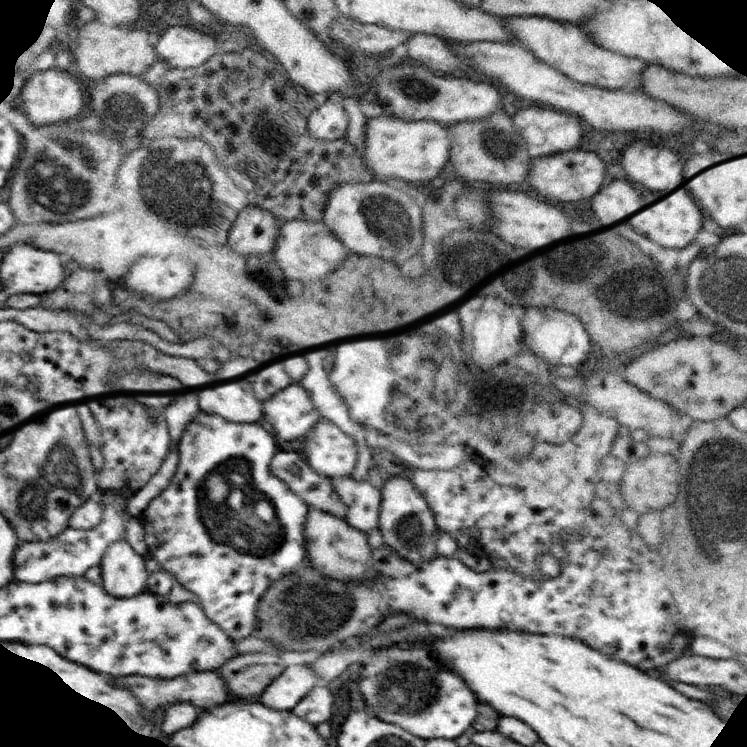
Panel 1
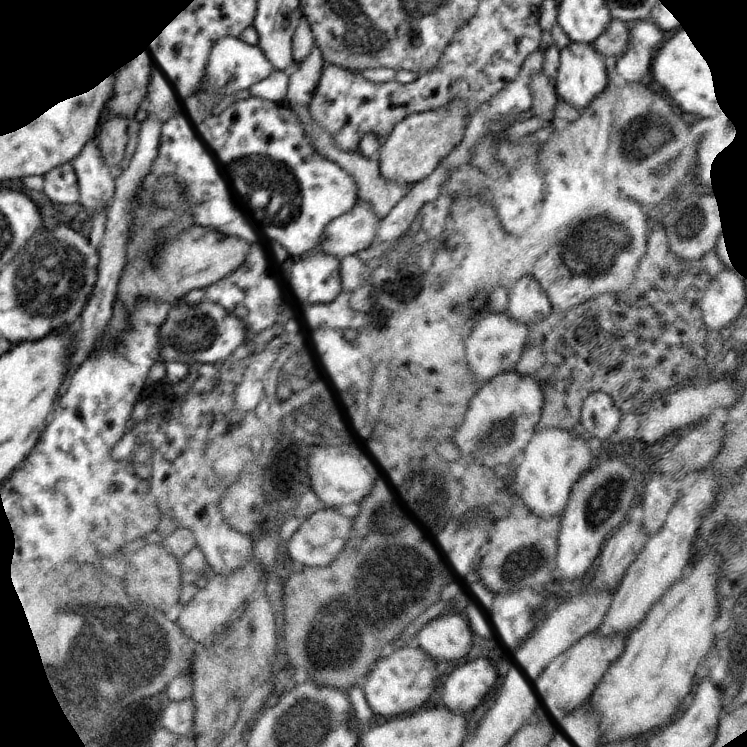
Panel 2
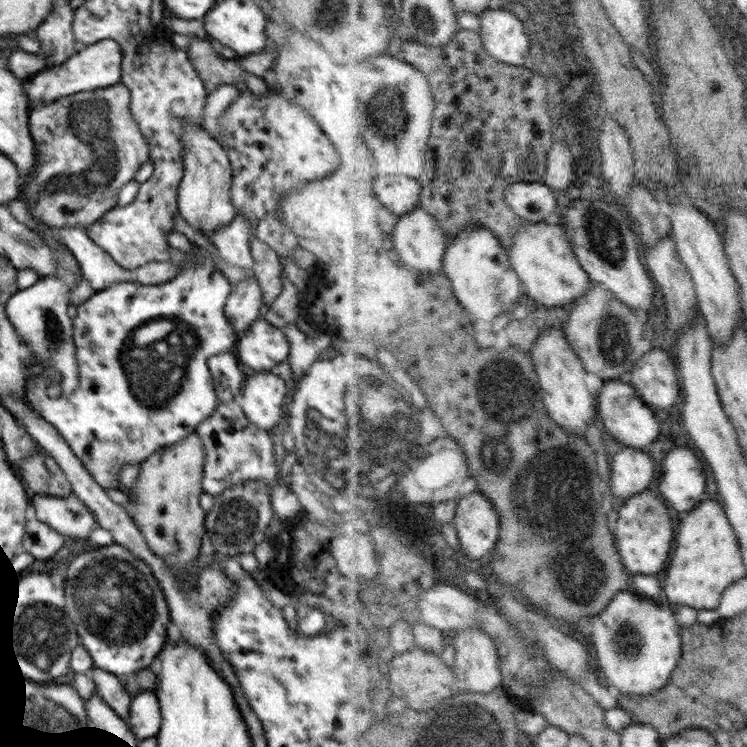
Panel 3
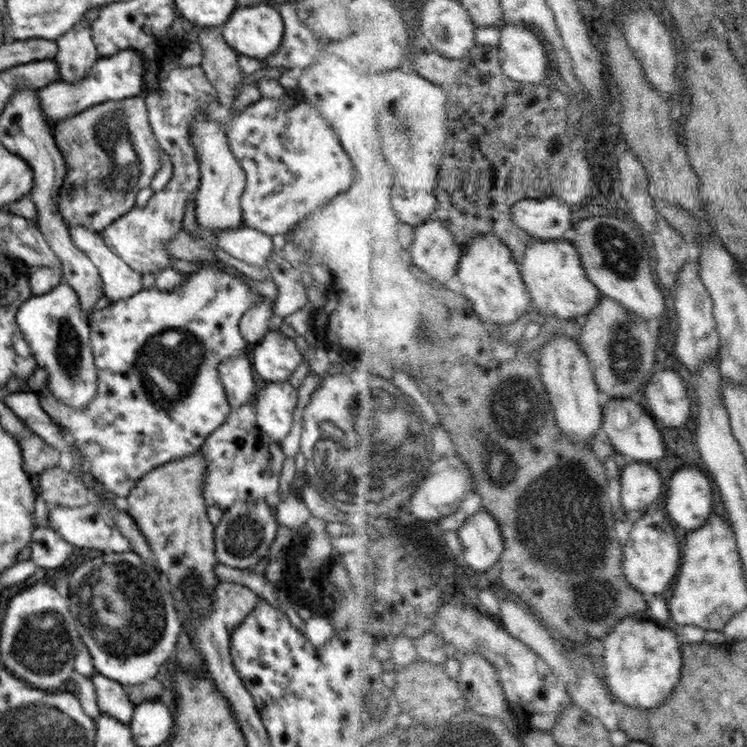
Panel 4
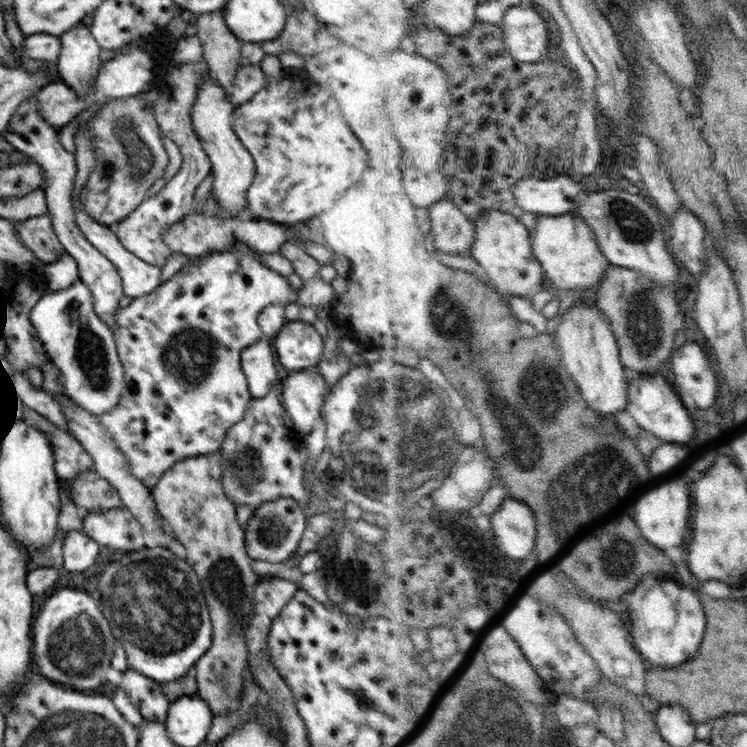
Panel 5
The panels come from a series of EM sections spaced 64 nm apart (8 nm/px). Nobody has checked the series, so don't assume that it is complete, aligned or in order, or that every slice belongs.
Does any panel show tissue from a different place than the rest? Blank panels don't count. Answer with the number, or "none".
none

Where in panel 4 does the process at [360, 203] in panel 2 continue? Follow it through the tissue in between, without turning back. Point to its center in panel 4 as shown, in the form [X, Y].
[255, 325]

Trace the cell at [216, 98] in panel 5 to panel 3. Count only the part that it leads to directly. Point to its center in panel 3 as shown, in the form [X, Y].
[205, 203]

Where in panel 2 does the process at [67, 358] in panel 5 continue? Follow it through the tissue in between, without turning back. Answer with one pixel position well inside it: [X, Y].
[233, 67]

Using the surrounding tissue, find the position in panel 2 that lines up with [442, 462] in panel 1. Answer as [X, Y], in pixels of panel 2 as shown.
[250, 386]

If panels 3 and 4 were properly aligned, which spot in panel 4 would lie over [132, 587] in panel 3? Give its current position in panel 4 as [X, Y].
[139, 595]

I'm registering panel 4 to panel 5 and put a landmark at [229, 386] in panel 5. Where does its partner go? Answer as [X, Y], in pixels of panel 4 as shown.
[206, 393]

